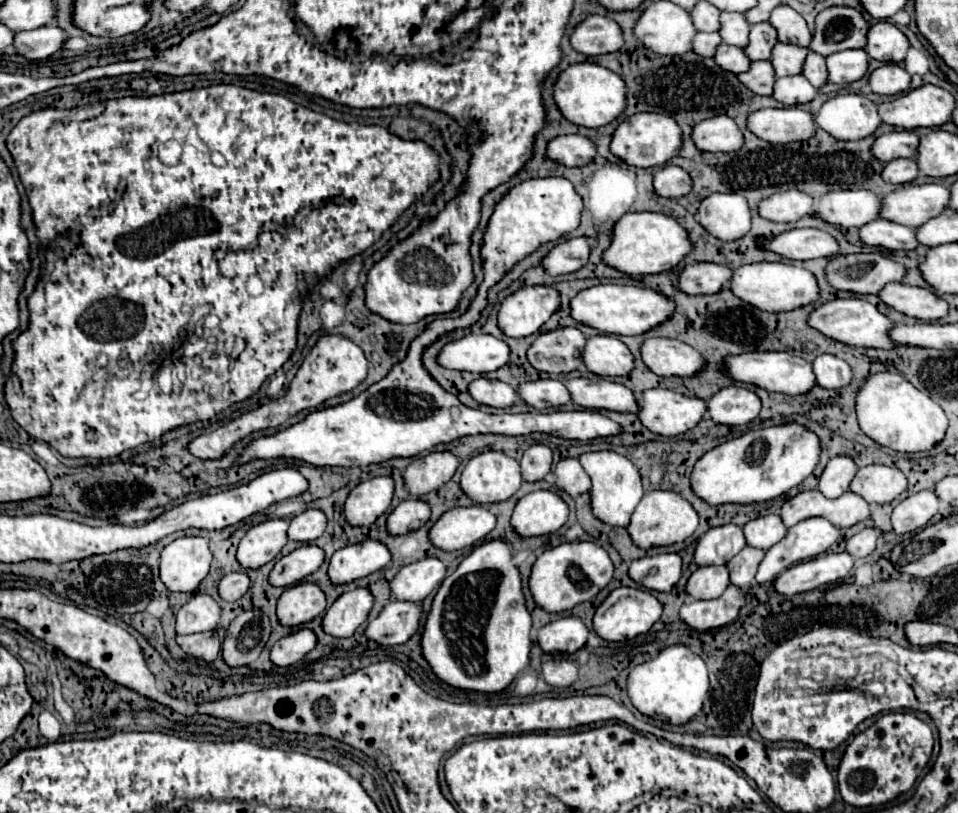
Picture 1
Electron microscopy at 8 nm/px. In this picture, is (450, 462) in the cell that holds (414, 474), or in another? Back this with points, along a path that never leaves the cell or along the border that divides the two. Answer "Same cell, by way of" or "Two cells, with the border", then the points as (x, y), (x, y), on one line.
Same cell, by way of (432, 465)

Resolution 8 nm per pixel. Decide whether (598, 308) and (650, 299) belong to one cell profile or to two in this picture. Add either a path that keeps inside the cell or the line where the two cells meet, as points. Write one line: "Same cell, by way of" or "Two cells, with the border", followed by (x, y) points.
Same cell, by way of (624, 304)

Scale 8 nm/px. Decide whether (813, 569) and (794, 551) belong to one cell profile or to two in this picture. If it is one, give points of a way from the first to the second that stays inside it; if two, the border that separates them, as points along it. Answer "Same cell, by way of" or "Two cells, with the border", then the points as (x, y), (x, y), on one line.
Two cells, with the border (770, 585), (789, 567), (801, 563), (801, 561), (808, 561), (816, 556), (824, 555), (830, 551)

